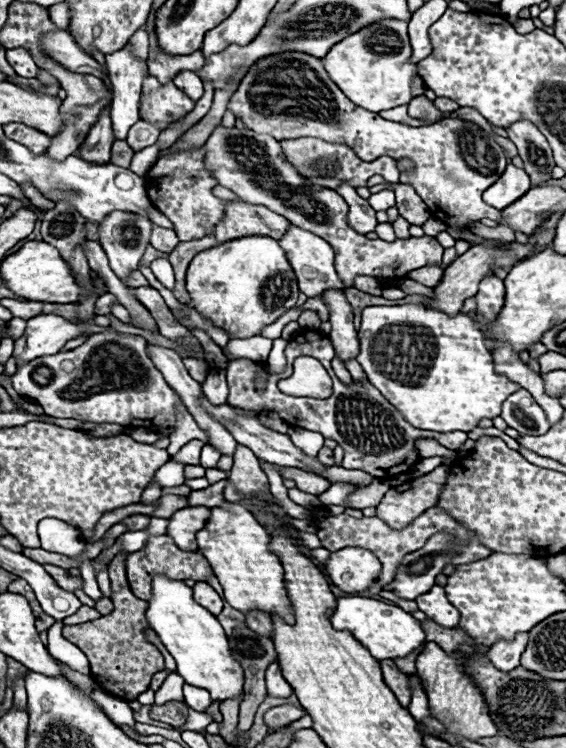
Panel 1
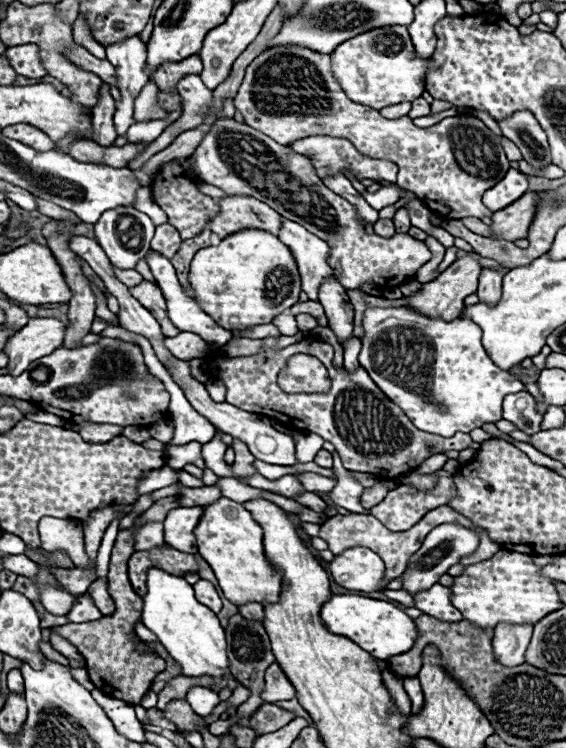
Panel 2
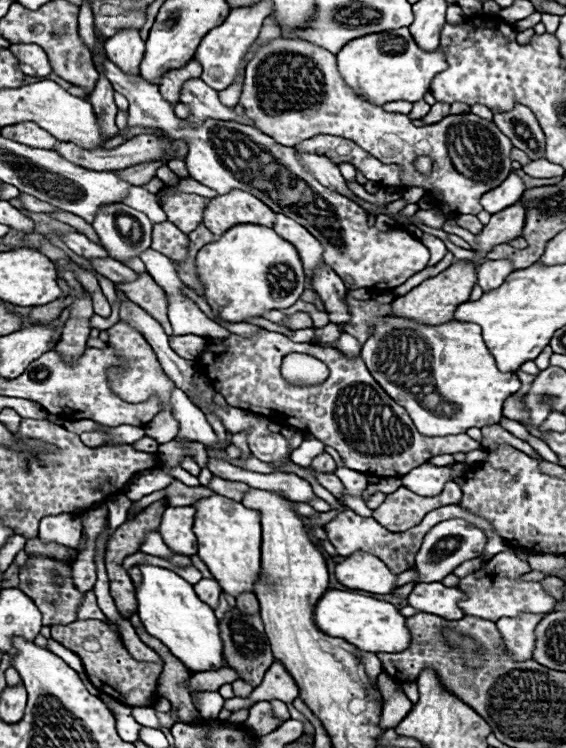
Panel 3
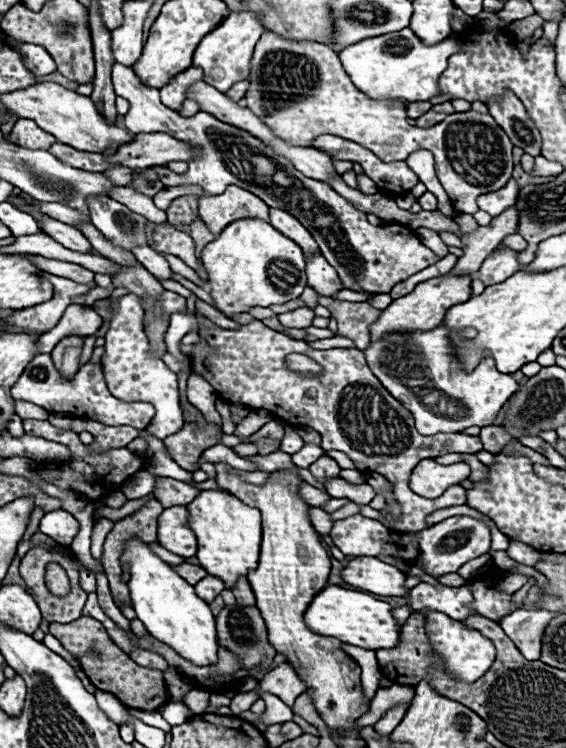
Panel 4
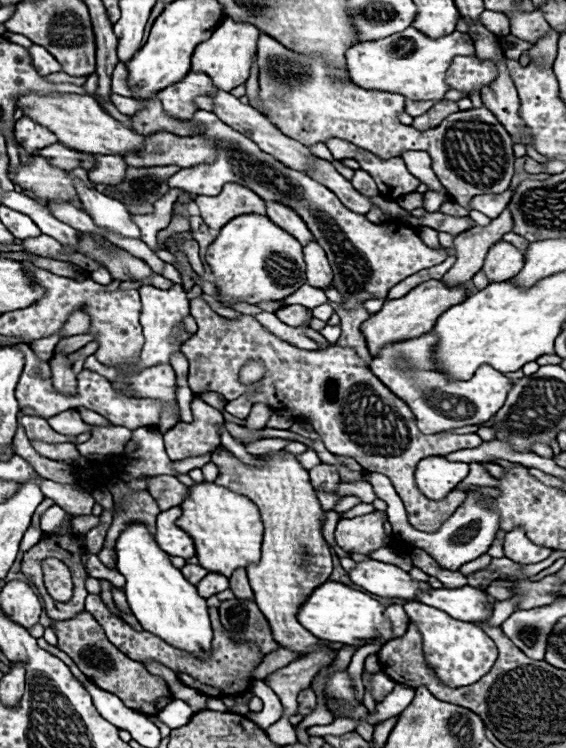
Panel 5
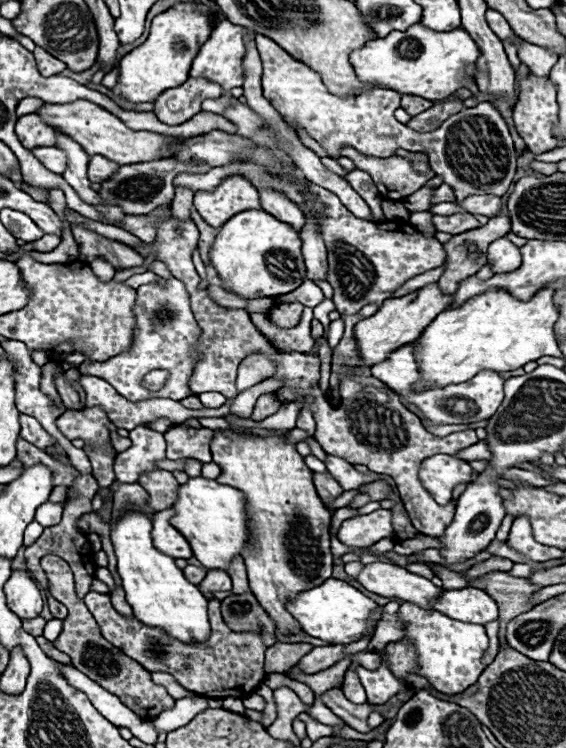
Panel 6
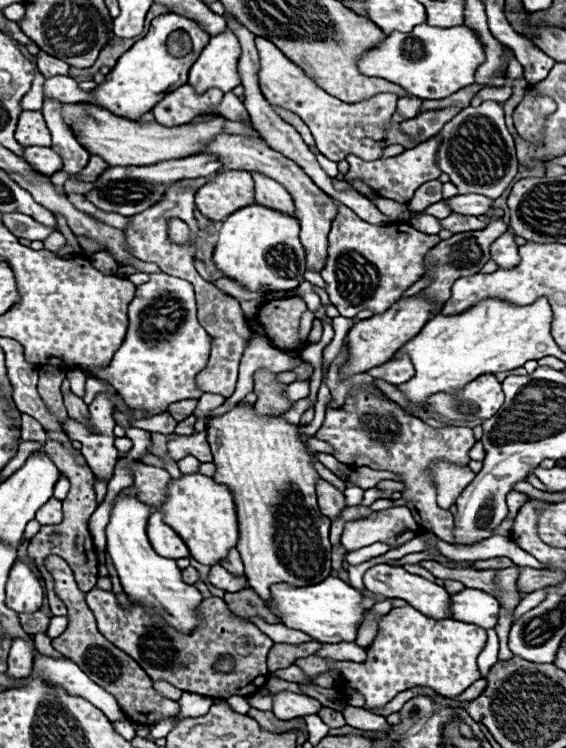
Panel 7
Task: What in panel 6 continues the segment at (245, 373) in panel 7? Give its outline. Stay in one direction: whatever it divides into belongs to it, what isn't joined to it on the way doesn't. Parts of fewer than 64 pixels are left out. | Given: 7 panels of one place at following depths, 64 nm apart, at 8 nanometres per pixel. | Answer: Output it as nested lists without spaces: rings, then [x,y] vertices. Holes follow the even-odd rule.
[[[260,353],[250,354],[238,367],[236,379],[238,394],[258,384],[260,380],[273,376],[275,371],[276,364],[270,358]],[[82,376],[80,382],[84,386],[85,399],[83,403],[85,407],[102,406],[106,410],[108,418],[114,422],[114,426],[116,428],[126,428],[126,430],[132,430],[132,428],[136,428],[140,424],[146,424],[146,422],[152,422],[152,420],[158,420],[158,418],[170,418],[176,424],[180,424],[186,418],[224,417],[230,413],[230,406],[234,400],[234,398],[227,399],[226,403],[217,409],[203,408],[202,410],[191,410],[180,406],[180,402],[168,402],[166,398],[154,398],[152,402],[128,402],[108,382],[104,382],[102,378],[96,378],[96,376]]]

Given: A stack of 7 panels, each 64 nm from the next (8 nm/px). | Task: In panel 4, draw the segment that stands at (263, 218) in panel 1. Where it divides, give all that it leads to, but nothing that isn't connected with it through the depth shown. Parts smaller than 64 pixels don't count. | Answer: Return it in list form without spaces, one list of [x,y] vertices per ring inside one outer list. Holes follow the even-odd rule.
[[[228,186],[224,194],[198,198],[198,216],[214,234],[220,234],[220,230],[236,218],[268,220],[268,206],[252,192],[238,186]]]

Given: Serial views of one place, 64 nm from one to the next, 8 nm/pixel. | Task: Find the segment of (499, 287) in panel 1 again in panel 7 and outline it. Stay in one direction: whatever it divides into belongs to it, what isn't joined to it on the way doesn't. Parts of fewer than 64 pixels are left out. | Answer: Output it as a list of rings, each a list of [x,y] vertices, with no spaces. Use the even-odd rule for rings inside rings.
[[[508,230],[490,246],[490,256],[492,260],[496,260],[498,266],[516,266],[516,262],[520,262],[518,244],[514,238],[514,232]]]

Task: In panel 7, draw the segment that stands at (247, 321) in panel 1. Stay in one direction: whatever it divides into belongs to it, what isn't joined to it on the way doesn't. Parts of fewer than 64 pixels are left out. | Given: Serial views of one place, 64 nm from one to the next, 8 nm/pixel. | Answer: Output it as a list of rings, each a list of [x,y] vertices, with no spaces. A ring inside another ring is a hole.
[[[250,204],[232,212],[224,222],[216,238],[214,262],[224,270],[224,276],[240,282],[248,290],[292,290],[296,288],[306,270],[306,250],[298,238],[300,224],[296,218],[266,208],[262,204]]]

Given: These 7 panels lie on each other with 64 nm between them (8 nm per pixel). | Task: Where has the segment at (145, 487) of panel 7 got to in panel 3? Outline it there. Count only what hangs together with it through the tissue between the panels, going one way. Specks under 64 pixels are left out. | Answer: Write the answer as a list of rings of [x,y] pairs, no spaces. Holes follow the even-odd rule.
[[[172,480],[166,488],[166,504],[168,506],[192,506],[192,502],[196,502],[196,498],[204,498],[204,494],[214,494],[210,488],[206,486],[186,486],[178,480]]]

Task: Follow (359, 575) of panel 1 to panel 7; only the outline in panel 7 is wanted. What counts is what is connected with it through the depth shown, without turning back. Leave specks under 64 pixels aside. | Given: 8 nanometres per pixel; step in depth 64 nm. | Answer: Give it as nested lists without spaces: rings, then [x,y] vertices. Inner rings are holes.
[[[376,564],[372,566],[370,570],[366,570],[364,574],[364,586],[374,592],[374,594],[380,594],[384,598],[402,598],[406,600],[408,604],[412,604],[416,610],[420,610],[422,614],[434,618],[434,620],[446,620],[446,618],[452,618],[452,612],[450,612],[450,594],[434,584],[434,582],[428,582],[416,574],[410,574],[406,572],[404,568],[394,568],[394,566],[388,566],[388,564]]]

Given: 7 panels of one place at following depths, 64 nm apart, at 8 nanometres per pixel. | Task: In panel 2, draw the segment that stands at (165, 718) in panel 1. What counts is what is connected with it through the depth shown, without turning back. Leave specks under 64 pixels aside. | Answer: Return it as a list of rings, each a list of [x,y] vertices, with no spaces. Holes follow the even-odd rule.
[[[186,698],[172,700],[172,702],[166,706],[164,714],[166,714],[172,722],[176,722],[176,726],[178,726],[178,728],[198,732],[196,724],[200,724],[200,716],[190,708],[190,704],[188,704],[188,700],[186,700]]]

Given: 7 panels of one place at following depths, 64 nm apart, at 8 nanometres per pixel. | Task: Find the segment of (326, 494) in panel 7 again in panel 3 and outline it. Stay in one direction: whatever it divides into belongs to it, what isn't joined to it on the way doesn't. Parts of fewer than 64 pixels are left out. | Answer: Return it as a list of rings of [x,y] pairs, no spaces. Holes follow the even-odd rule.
[[[320,454],[318,458],[314,458],[314,462],[310,464],[310,468],[316,472],[316,474],[334,474],[336,470],[336,462],[330,454]]]

